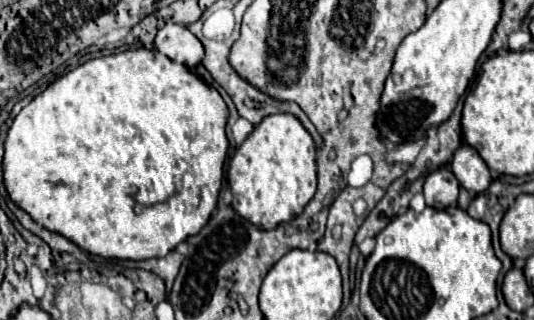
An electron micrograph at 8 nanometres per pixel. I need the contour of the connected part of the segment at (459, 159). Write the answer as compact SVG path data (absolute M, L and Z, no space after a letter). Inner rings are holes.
M461 145L451 161L451 171L457 181L471 193L481 193L491 183L491 171L485 161L469 145Z

